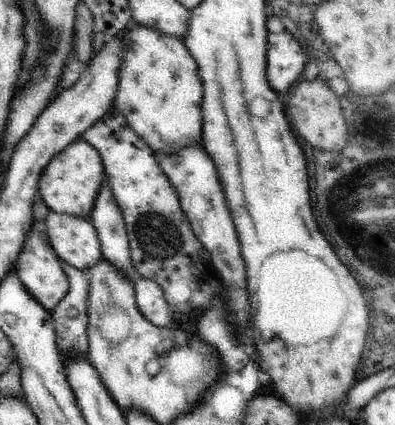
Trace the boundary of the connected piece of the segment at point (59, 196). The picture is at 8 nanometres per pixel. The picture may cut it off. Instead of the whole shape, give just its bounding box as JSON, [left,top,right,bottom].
[38,138,105,218]

